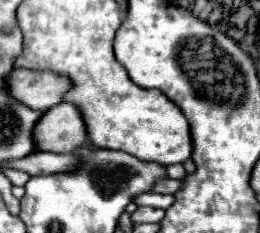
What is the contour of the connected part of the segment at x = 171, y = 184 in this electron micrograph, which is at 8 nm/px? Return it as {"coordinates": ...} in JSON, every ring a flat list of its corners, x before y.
{"coordinates":[[164,177,164,179,158,179,150,193,158,193,158,195,176,195,178,191,182,189,182,179,170,179,170,177]]}

